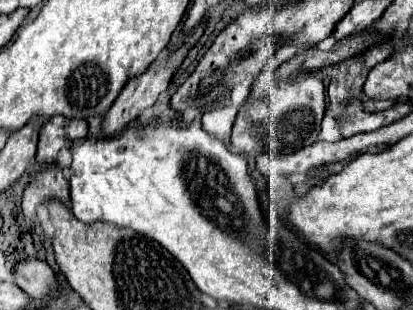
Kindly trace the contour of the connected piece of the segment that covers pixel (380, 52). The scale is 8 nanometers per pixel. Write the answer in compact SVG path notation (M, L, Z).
M377 46L363 56L357 56L357 58L351 58L351 60L345 60L345 62L333 66L331 84L327 88L327 92L329 92L327 114L329 116L341 118L343 108L347 106L347 100L351 100L351 98L357 98L363 104L363 110L369 114L373 114L377 110L387 110L393 106L393 102L389 102L389 100L375 104L373 100L365 98L365 94L363 94L363 84L367 80L369 70L387 58L387 50L389 50L389 46Z

